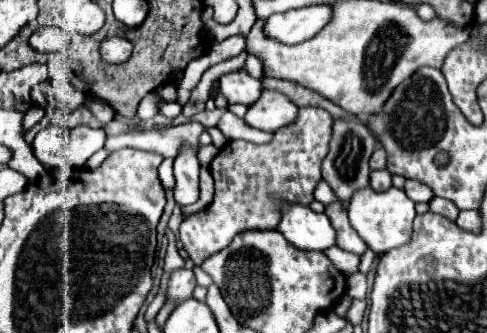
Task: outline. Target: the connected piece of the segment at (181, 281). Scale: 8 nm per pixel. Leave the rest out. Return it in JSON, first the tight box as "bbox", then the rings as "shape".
{"bbox":[166,268,196,304],"shape":[[[184,268],[174,270],[170,274],[168,288],[166,288],[166,304],[184,302],[194,292],[194,286],[196,286],[196,278],[192,270],[184,270]]]}

